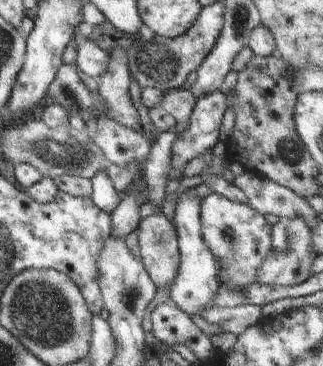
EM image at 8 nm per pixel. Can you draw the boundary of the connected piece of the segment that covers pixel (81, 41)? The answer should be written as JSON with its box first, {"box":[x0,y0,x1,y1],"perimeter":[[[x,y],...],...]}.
{"box":[74,32,109,80],"perimeter":[[[79,32],[74,38],[77,44],[77,69],[88,77],[99,80],[109,68],[109,54]]]}

